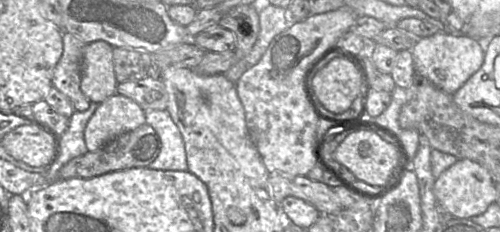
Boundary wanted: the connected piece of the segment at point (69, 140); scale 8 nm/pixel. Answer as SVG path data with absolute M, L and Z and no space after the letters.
M91 103L85 111L75 111L69 118L67 130L56 137L58 152L54 161L48 166L44 175L44 181L51 183L57 178L61 168L73 158L88 152L84 141L84 129L100 103Z

